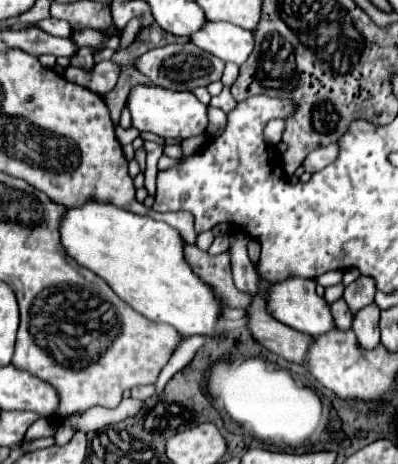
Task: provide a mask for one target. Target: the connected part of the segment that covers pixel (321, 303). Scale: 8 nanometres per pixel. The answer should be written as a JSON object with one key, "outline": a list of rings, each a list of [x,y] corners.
{"outline":[[[330,271],[326,273],[324,279],[318,278],[299,278],[290,277],[283,283],[273,283],[271,291],[269,291],[269,297],[267,297],[267,307],[269,307],[269,313],[279,319],[281,323],[297,329],[297,331],[303,331],[307,335],[313,335],[313,337],[319,337],[319,335],[325,335],[327,331],[333,331],[335,329],[335,321],[333,321],[333,315],[331,315],[331,305],[325,301],[325,297],[317,295],[316,286],[321,285],[324,287],[336,285],[342,281],[343,271]]]}

